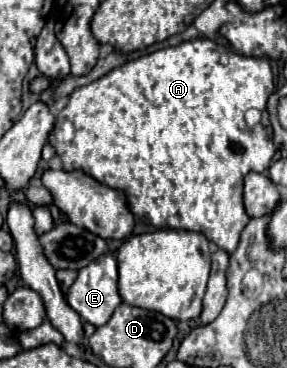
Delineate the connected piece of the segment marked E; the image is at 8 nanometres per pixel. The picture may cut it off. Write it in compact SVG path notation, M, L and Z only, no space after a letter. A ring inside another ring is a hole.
M101 255L87 267L79 269L79 275L67 293L67 303L91 325L105 325L121 303L115 257Z

